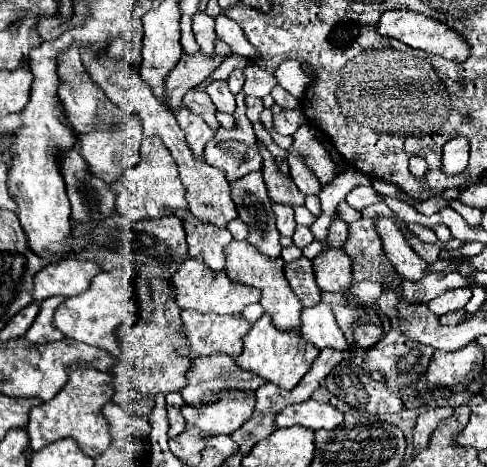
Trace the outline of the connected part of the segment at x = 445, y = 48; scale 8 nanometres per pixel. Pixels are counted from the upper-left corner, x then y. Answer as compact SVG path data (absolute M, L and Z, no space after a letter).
M389 10L384 12L379 18L375 30L381 36L397 38L403 44L409 44L411 48L433 52L433 54L437 54L441 58L451 60L451 62L459 62L461 64L461 62L465 62L471 56L469 44L459 32L455 32L453 28L449 28L443 22L437 22L437 20L429 18L429 16L423 16L423 14L417 14L417 12L411 12L411 10Z

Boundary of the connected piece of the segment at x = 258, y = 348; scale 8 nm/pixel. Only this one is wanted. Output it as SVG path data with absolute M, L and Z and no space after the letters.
M263 314L245 336L243 352L235 358L237 366L245 370L253 370L253 374L267 378L269 382L281 386L283 390L293 390L299 380L307 374L313 360L319 356L319 348L305 342L299 334L299 330L279 330L273 326L271 316Z

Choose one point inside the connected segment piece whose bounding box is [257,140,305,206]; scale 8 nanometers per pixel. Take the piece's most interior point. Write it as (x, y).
(282, 189)

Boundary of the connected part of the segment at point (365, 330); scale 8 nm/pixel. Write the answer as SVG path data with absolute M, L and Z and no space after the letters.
M361 324L355 328L355 344L359 348L371 348L375 346L383 336L383 328L375 324Z

